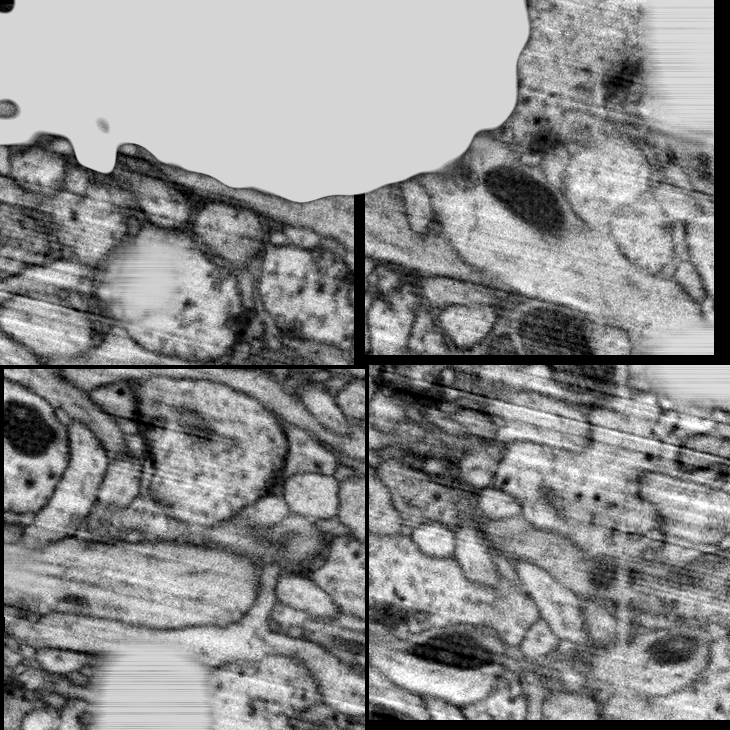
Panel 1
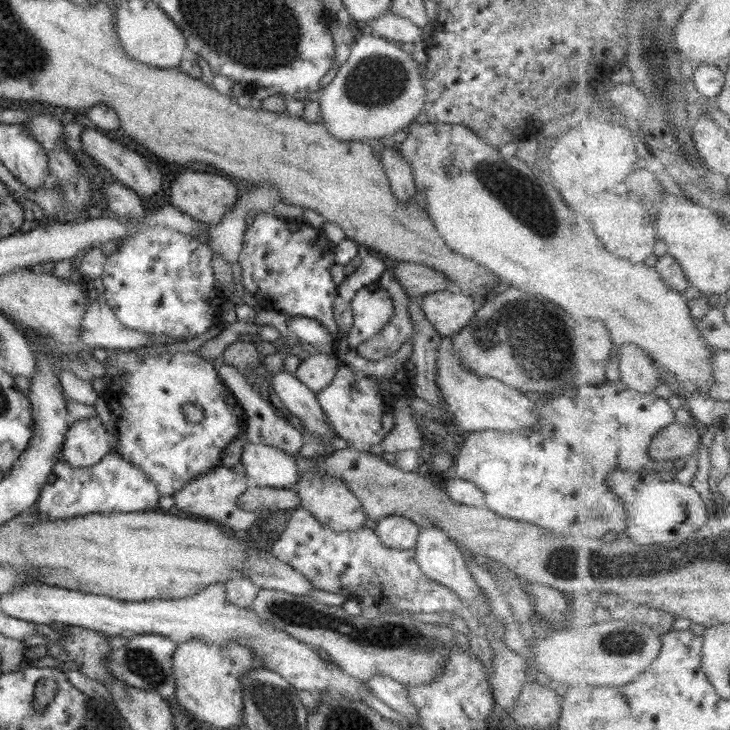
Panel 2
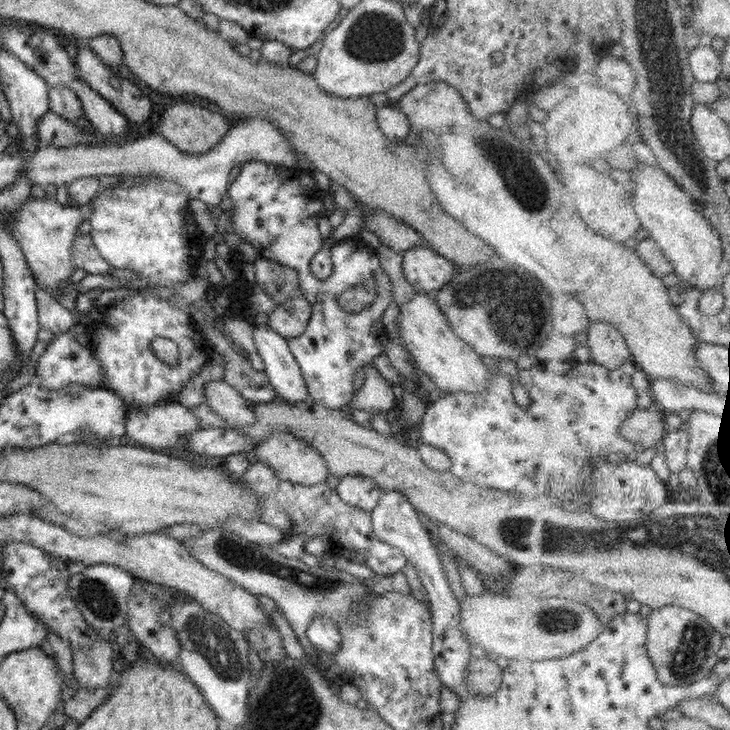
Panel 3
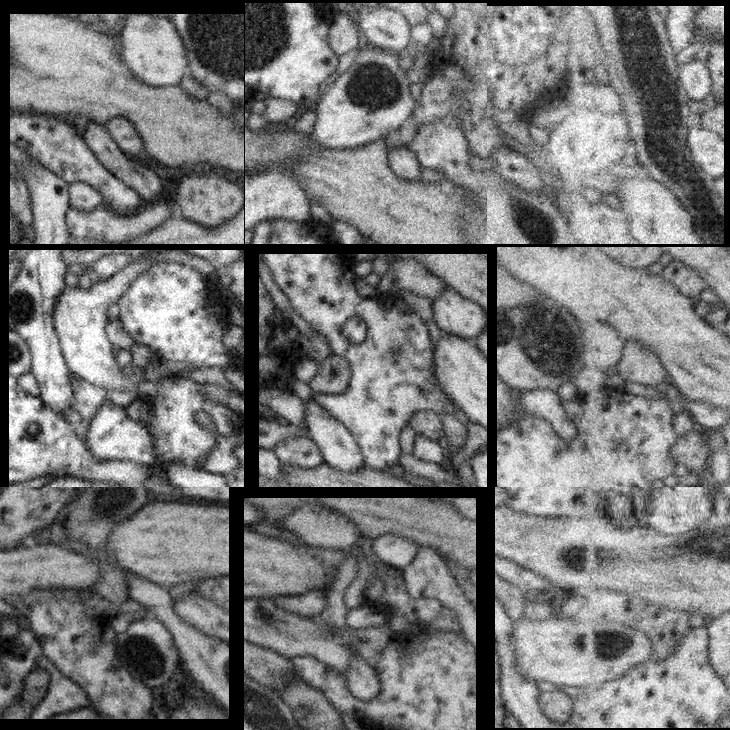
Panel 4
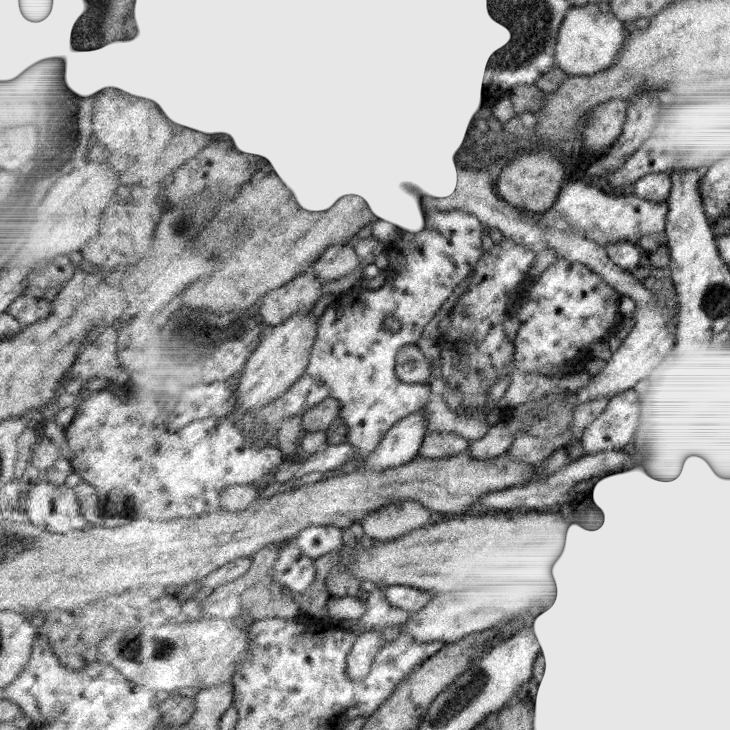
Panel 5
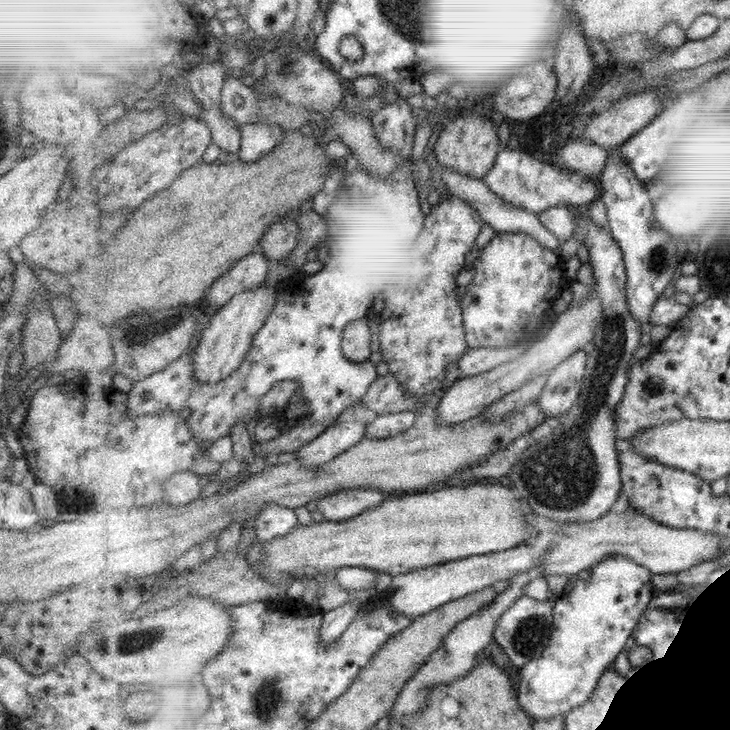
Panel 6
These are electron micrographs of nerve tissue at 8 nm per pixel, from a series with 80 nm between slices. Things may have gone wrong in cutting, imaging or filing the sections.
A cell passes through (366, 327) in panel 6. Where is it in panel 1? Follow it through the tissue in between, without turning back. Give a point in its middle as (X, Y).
(357, 400)

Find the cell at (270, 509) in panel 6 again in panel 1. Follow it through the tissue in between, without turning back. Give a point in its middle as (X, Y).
(434, 539)

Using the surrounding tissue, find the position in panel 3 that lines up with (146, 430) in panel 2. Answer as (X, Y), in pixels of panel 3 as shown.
(115, 361)

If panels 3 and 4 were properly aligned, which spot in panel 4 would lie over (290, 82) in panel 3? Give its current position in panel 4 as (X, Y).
(294, 138)

